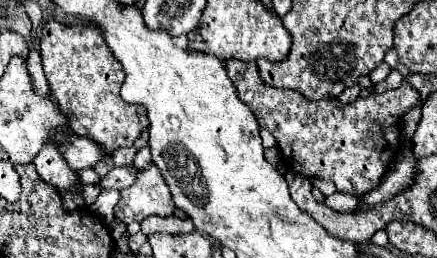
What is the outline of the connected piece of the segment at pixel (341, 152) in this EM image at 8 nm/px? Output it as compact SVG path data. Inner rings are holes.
M236 59L224 61L228 77L238 89L240 99L252 109L260 127L268 129L280 149L280 157L292 173L304 177L328 179L338 191L362 197L384 177L400 149L402 117L420 105L420 93L404 81L398 89L370 97L358 97L354 103L342 105L338 97L332 101L304 101L294 89L276 89L260 81L256 63Z

